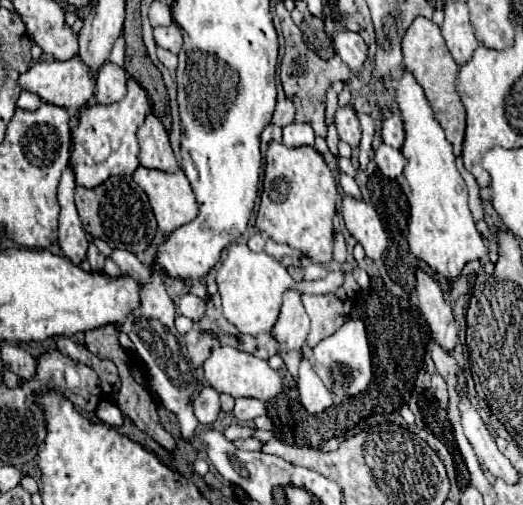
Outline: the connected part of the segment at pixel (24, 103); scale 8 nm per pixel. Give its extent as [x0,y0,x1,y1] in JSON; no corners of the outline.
[17,91,41,111]

